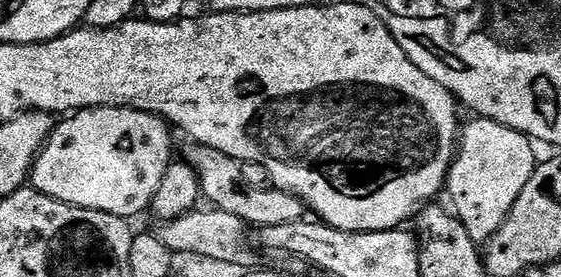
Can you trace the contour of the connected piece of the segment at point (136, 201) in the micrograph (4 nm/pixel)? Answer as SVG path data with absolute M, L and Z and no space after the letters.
M82 108L62 120L65 121L54 127L37 154L31 173L31 187L59 202L87 210L103 210L126 218L134 218L144 208L146 211L153 203L155 190L159 190L159 182L163 182L163 174L167 174L169 165L175 160L174 133L170 125L160 116L136 112L133 108Z

